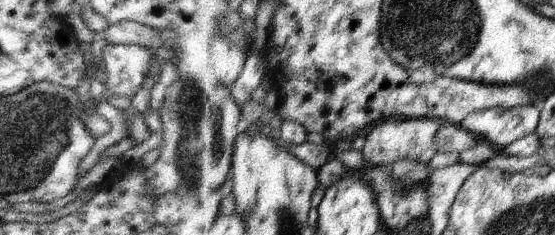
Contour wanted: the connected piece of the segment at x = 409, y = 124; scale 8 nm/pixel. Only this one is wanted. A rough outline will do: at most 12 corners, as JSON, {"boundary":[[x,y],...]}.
{"boundary":[[388,118],[362,152],[382,165],[430,161],[443,120]]}

